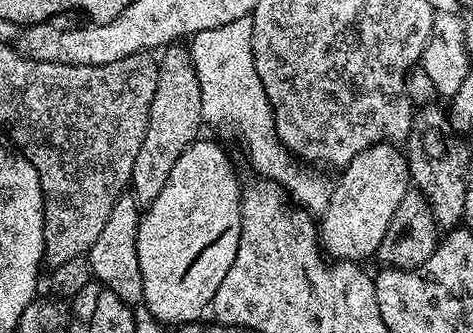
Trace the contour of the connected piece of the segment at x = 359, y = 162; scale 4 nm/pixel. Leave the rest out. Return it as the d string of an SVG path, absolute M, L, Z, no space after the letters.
M378 142L357 154L339 174L328 208L320 216L320 245L331 259L361 263L362 258L377 255L396 207L411 189L410 166L397 145Z

